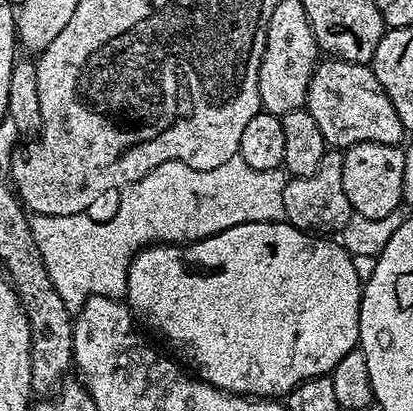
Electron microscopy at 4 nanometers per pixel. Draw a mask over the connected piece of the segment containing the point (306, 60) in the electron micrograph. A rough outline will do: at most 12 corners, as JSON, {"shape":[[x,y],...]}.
{"shape":[[267,22],[261,107],[305,108],[319,63],[315,34],[297,44]]}

